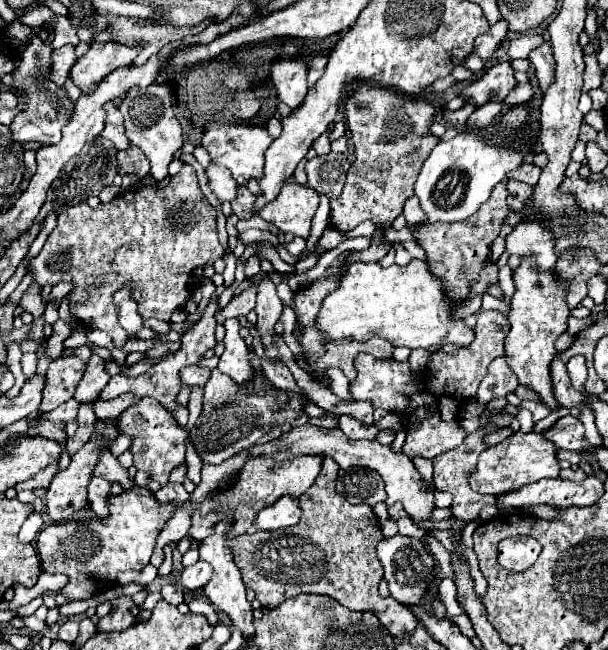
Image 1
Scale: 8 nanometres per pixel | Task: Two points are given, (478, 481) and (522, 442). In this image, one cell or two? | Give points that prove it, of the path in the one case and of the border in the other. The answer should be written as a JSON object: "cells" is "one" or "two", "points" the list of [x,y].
{"cells":"one","points":[[522,457]]}

